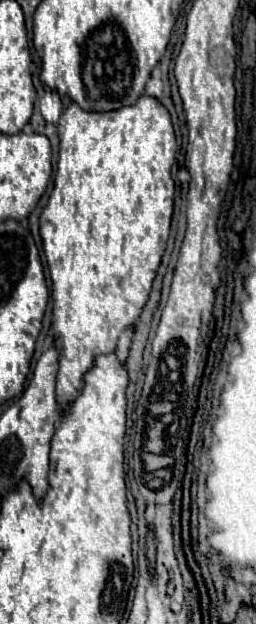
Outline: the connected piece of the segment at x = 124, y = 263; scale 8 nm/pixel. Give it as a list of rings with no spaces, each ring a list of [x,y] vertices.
[[[140,95],[134,105],[114,111],[86,111],[70,103],[60,115],[58,137],[54,189],[40,215],[40,235],[52,277],[54,341],[60,345],[56,391],[58,403],[66,409],[80,393],[82,377],[92,367],[96,355],[116,349],[120,333],[138,321],[148,301],[170,235],[174,207],[172,165],[178,147],[168,109],[150,95]]]

